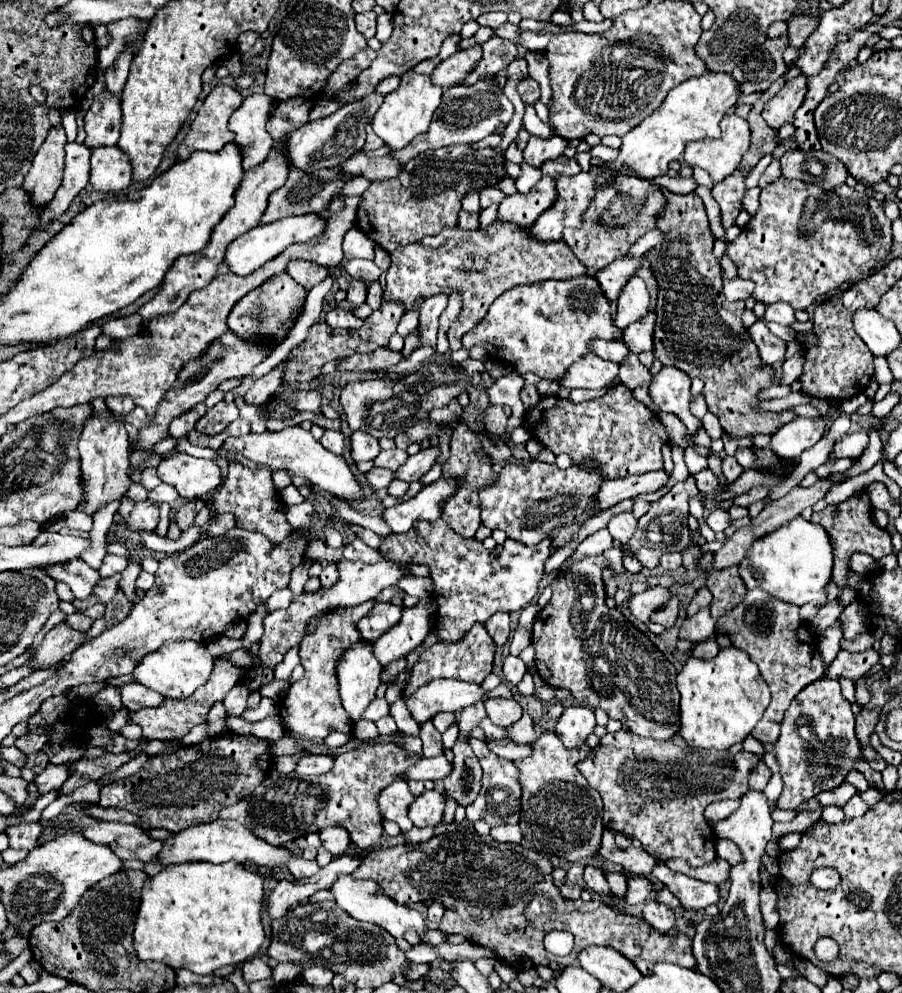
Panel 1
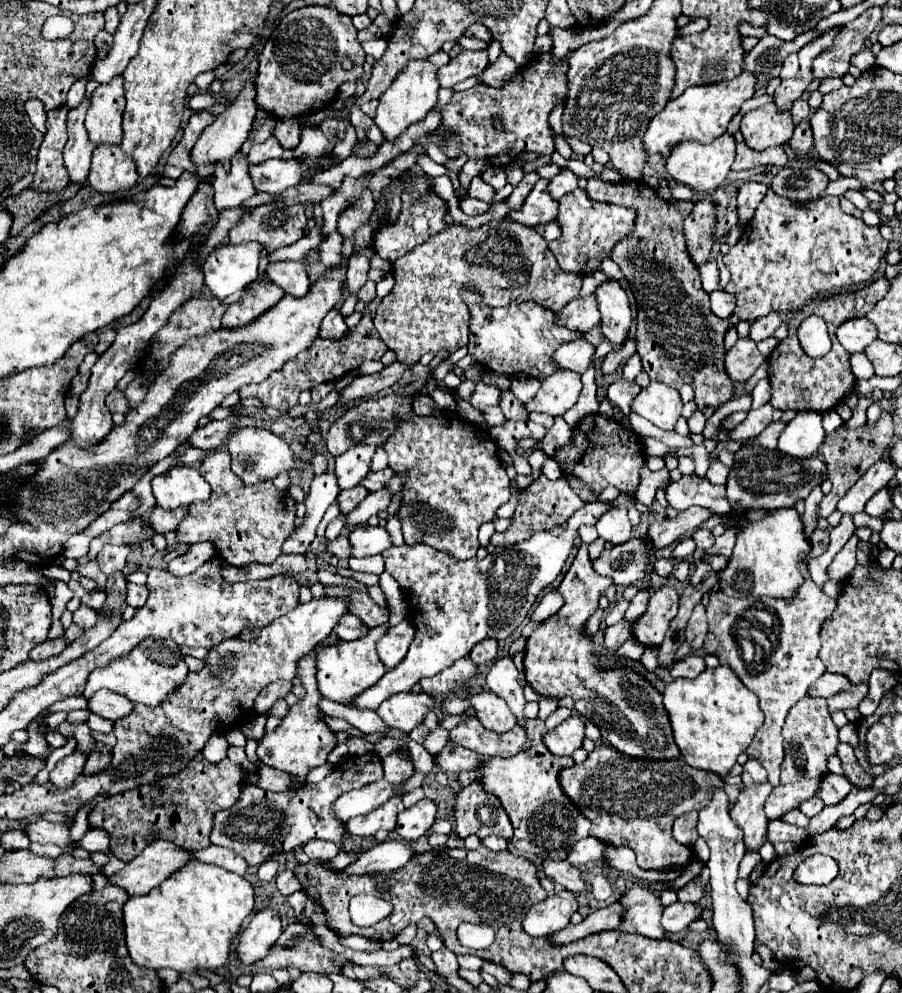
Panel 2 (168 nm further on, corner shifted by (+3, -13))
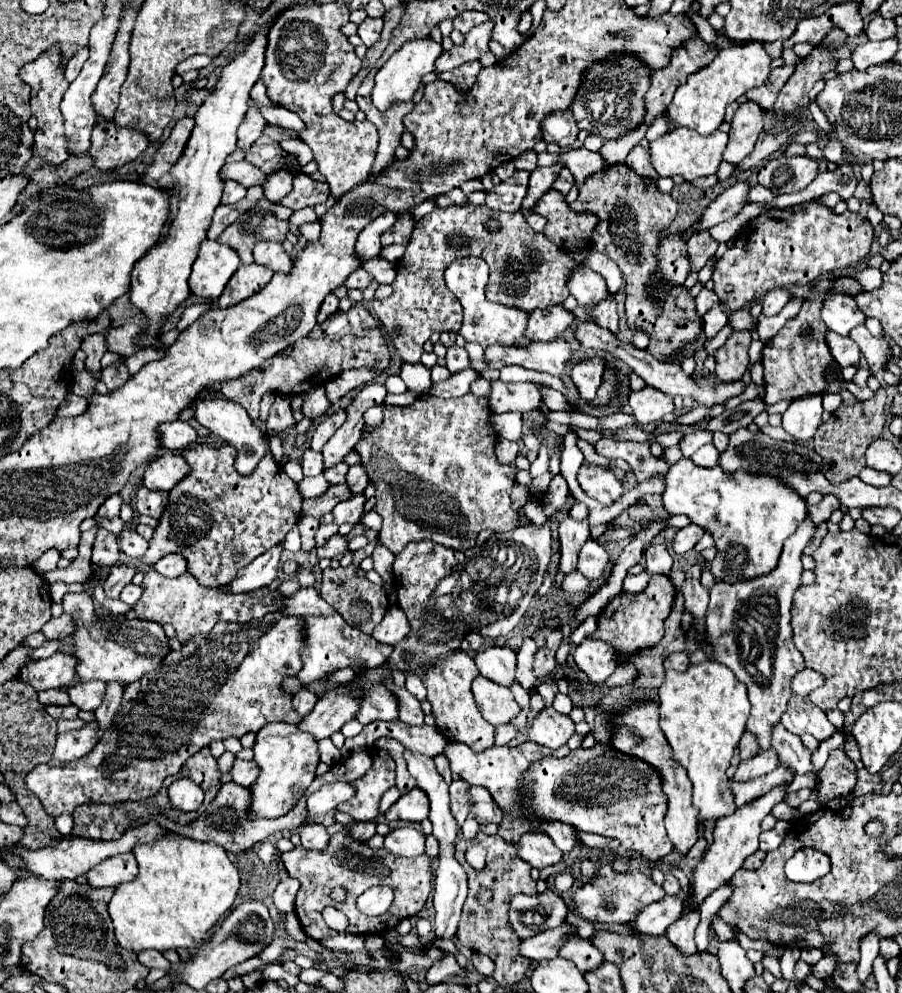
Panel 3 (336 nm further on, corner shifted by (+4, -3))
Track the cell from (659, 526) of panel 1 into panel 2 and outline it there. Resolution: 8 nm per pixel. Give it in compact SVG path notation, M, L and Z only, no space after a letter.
M631 539L613 549L605 549L593 559L595 573L609 577L615 585L637 585L645 577L647 559L653 553L647 539Z

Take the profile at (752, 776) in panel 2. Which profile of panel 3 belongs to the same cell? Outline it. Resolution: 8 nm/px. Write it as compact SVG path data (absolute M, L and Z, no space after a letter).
M746 731L746 733L742 735L738 749L740 749L740 759L742 759L742 761L756 757L756 755L758 755L758 751L760 751L760 747L758 747L758 743L756 743L754 735L750 735L750 731Z

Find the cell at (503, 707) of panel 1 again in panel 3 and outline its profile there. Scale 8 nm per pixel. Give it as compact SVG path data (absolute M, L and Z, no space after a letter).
M482 675L474 679L472 693L484 719L496 727L512 721L520 713L520 705L514 701L512 691Z

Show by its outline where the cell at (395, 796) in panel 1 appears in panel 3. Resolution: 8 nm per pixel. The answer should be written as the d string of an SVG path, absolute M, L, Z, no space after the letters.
M372 751L374 767L358 781L354 781L356 797L342 803L338 811L348 813L356 821L374 821L378 819L378 807L382 795L394 787L396 783L396 769L394 761L386 751Z

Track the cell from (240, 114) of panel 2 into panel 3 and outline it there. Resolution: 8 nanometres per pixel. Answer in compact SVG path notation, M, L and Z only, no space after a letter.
M268 27L260 29L254 35L252 43L222 69L222 77L216 83L212 95L206 97L206 101L194 115L196 125L182 157L170 171L174 189L178 189L180 193L178 209L174 211L174 217L170 221L168 235L154 247L150 247L150 251L134 265L130 283L130 301L148 317L148 329L144 329L144 335L140 337L142 347L158 347L156 335L160 321L190 295L190 267L198 255L202 241L206 239L206 233L212 225L214 209L220 205L220 197L226 185L220 177L220 171L226 163L226 157L236 149L236 131L250 109L250 89L260 79L260 73L264 69L264 49L268 43L266 29Z

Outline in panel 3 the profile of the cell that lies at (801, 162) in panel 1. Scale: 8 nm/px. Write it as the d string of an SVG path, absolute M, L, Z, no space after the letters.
M806 155L800 157L778 157L768 161L758 171L758 183L768 187L772 193L796 193L808 187L818 175L818 161Z

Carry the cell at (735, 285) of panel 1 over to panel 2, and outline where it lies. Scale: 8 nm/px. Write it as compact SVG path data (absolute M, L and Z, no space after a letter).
M713 291L709 297L711 297L711 311L717 317L721 317L721 319L731 317L731 313L735 309L735 297L733 295L727 295L725 291Z

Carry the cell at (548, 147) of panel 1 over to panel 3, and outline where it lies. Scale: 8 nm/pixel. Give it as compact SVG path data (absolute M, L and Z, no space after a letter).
M516 171L510 179L502 181L500 185L487 192L485 204L494 211L518 211L526 195L528 175L528 171Z

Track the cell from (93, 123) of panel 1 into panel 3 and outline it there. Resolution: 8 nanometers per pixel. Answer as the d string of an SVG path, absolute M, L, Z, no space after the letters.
M128 11L128 15L124 15L124 19L120 21L120 29L114 39L110 59L106 63L106 71L104 71L96 91L92 93L94 111L108 121L114 119L114 113L116 113L116 107L120 101L120 87L128 75L128 61L130 61L128 47L130 47L134 19L136 19L134 11Z

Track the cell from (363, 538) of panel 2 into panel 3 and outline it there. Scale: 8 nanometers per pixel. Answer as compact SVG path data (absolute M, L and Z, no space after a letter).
M334 535L324 547L318 547L318 557L336 557L348 551L348 541L342 535Z

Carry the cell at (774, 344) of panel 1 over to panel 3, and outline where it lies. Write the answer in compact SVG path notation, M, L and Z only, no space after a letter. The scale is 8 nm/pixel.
M734 331L728 337L728 341L714 353L718 379L722 379L724 383L742 379L742 375L748 371L750 365L748 357L750 341L752 341L750 331Z

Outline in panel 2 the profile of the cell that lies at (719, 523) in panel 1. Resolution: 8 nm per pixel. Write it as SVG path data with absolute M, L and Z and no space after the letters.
M697 529L693 535L693 541L695 541L695 545L697 545L697 549L709 549L711 545L713 545L713 541L715 541L715 537L707 531L707 529Z

